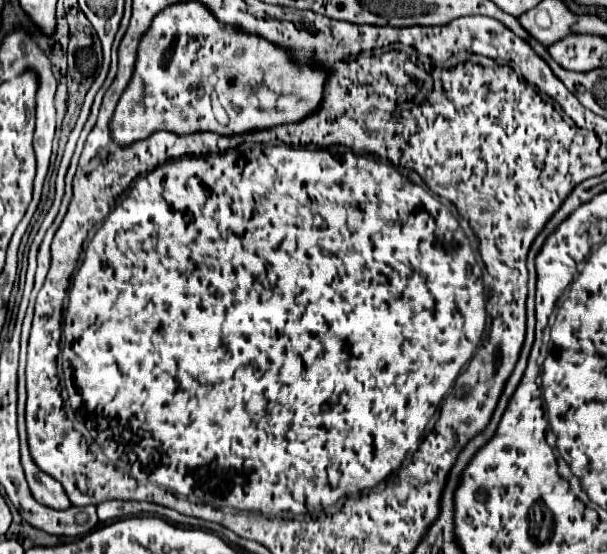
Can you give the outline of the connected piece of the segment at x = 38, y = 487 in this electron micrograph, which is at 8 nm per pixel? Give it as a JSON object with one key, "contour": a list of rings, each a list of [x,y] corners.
{"contour":[[[23,429],[23,437],[19,437],[19,439],[21,439],[21,465],[25,469],[25,477],[27,477],[33,497],[51,509],[71,507],[61,483],[57,483],[53,477],[49,477],[35,465],[35,461],[29,453],[29,445],[27,445],[27,429]]]}

